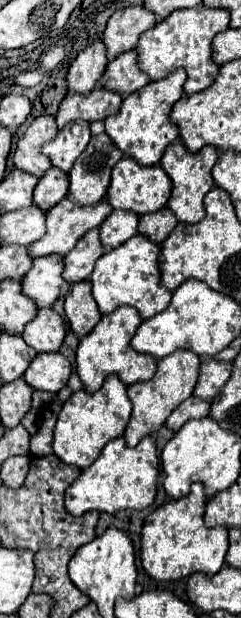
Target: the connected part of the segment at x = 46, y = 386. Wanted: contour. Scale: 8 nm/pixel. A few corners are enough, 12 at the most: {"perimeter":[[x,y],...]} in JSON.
{"perimeter":[[61,352],[37,354],[23,374],[31,388],[59,392],[71,362]]}

